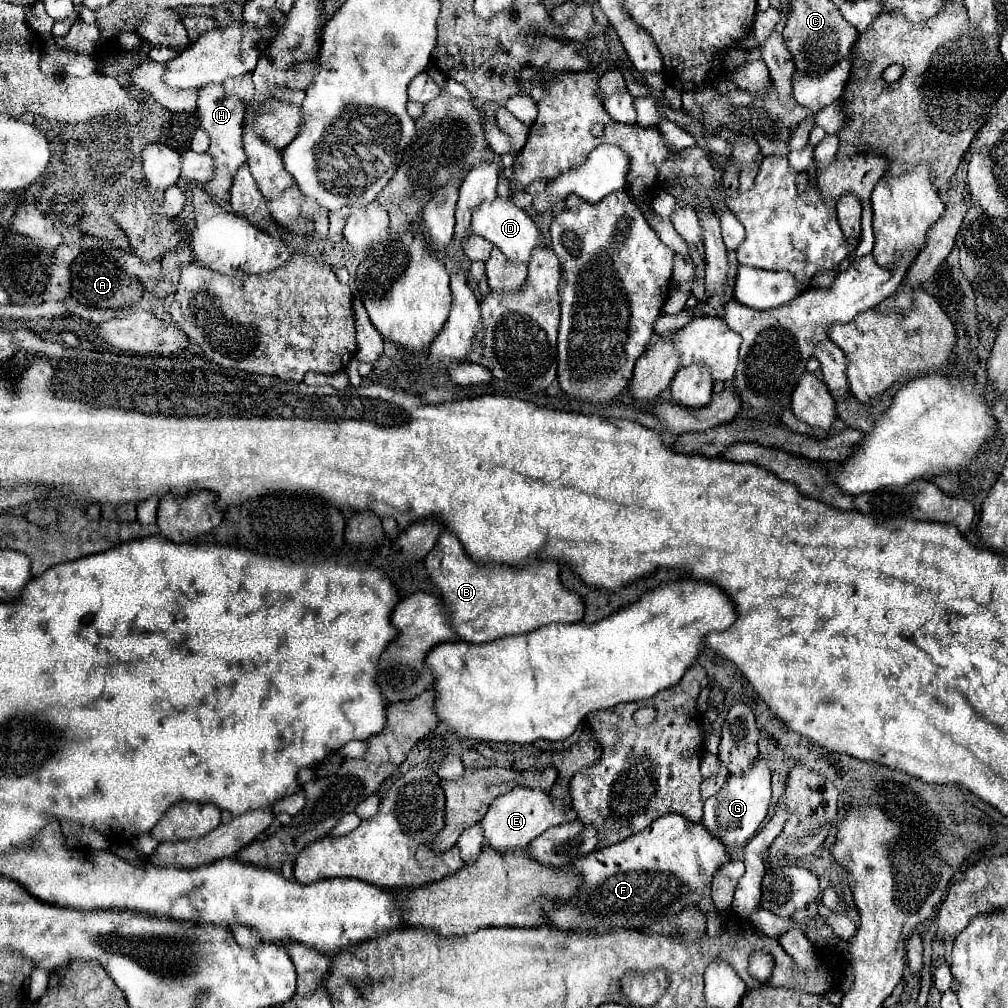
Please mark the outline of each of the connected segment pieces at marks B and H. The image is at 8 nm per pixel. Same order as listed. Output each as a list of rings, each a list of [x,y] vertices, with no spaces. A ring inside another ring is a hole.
[[[445,529],[425,557],[425,569],[441,591],[457,635],[473,645],[483,645],[507,635],[531,633],[549,623],[577,623],[585,615],[579,595],[567,591],[559,581],[559,563],[555,559],[535,561],[521,569],[477,563],[469,559],[455,533]]]
[[[207,85],[207,87],[203,87],[199,91],[197,113],[199,113],[201,127],[211,137],[209,153],[213,155],[215,165],[217,165],[215,177],[205,183],[205,191],[213,197],[213,201],[217,201],[221,207],[229,209],[227,199],[229,199],[229,187],[231,187],[233,175],[245,163],[245,151],[243,151],[243,143],[241,143],[241,127],[243,127],[243,119],[245,119],[245,103],[239,97],[227,95],[221,85]]]

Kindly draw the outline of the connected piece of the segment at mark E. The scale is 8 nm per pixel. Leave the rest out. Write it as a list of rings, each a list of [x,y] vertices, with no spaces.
[[[515,787],[491,803],[485,819],[481,821],[481,827],[485,831],[485,841],[493,849],[511,851],[511,849],[527,849],[531,839],[537,839],[549,827],[561,825],[561,823],[571,823],[575,819],[577,819],[577,815],[575,815],[573,807],[565,807],[561,801],[551,799],[543,789]]]

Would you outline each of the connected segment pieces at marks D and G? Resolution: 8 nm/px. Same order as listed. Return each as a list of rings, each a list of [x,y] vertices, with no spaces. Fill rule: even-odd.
[[[495,197],[493,201],[481,203],[475,211],[473,211],[473,219],[471,219],[471,227],[469,227],[471,235],[481,235],[485,239],[489,239],[495,247],[499,247],[511,261],[523,261],[527,263],[531,257],[531,251],[539,239],[539,229],[535,227],[535,223],[531,221],[531,217],[513,203],[513,199],[505,199],[505,197]]]
[[[757,757],[743,775],[729,775],[725,785],[717,795],[705,801],[703,825],[715,833],[727,847],[733,851],[735,847],[747,843],[761,827],[767,817],[767,809],[771,803],[771,771],[767,761]]]

